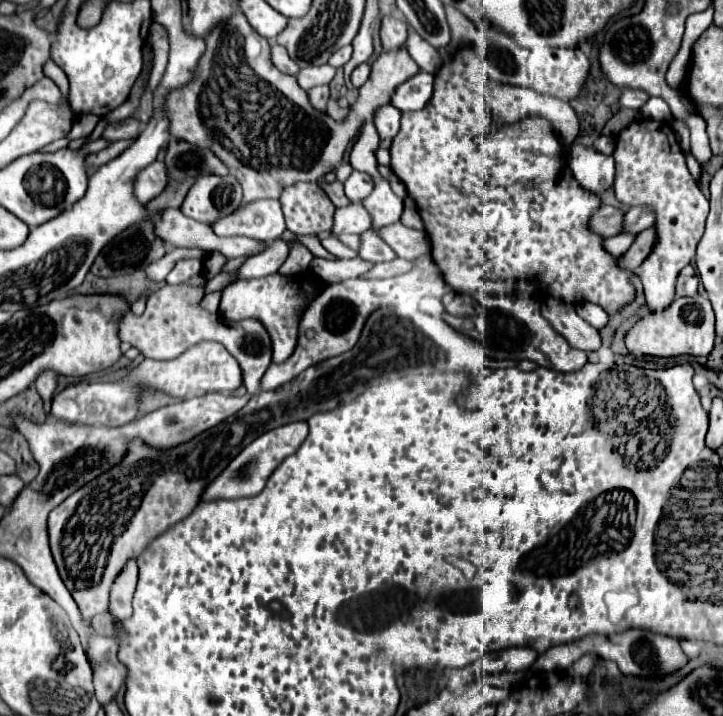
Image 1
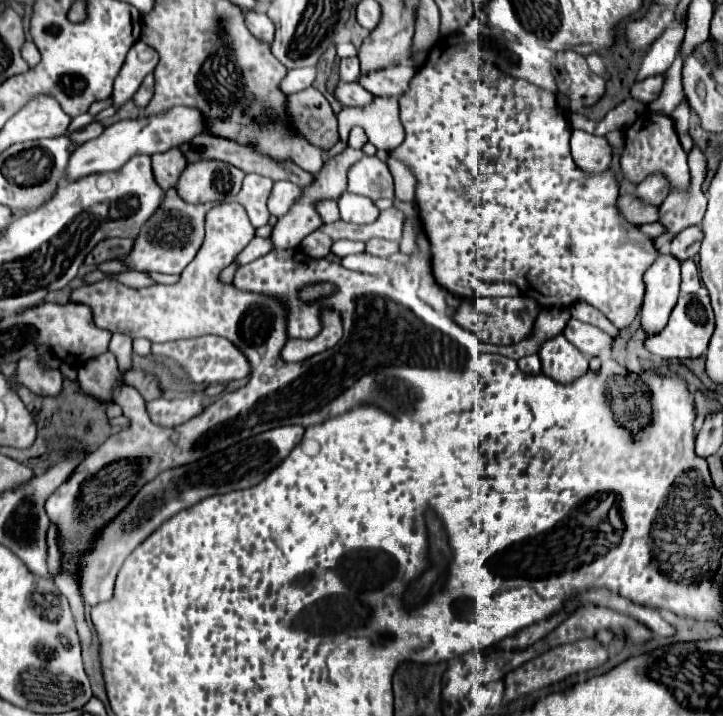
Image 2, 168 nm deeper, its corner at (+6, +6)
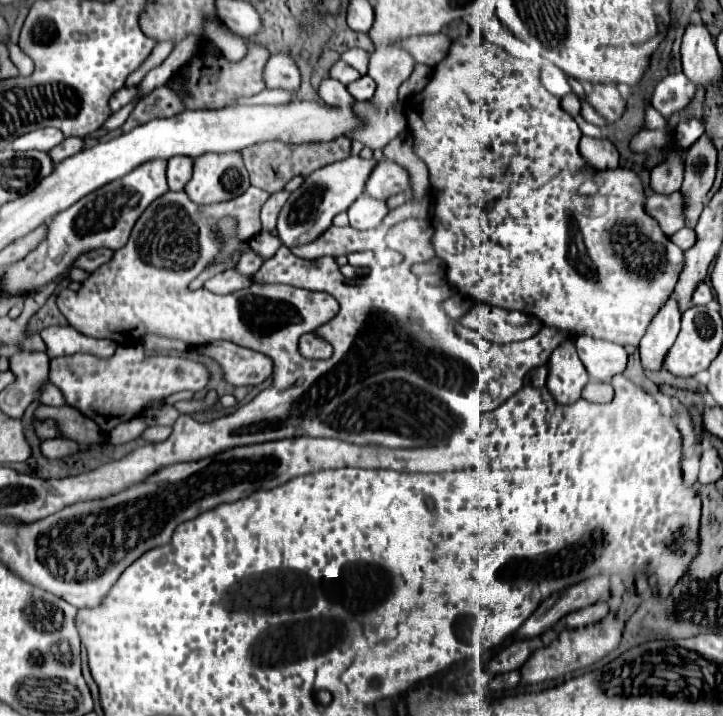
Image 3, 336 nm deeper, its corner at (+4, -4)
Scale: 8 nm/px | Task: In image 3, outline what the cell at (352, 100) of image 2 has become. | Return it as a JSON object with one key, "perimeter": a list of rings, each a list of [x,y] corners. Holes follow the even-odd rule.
{"perimeter":[[[327,78],[323,80],[323,84],[319,86],[319,96],[329,104],[329,106],[353,106],[355,100],[353,96],[347,92],[347,86],[343,86],[341,82]]]}

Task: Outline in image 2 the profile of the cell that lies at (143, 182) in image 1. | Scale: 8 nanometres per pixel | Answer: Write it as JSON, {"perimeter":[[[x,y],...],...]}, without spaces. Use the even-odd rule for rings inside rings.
{"perimeter":[[[171,148],[169,152],[155,154],[151,156],[151,160],[153,160],[155,180],[163,190],[173,188],[187,166],[187,160],[183,160],[183,152],[179,152],[179,148]]]}

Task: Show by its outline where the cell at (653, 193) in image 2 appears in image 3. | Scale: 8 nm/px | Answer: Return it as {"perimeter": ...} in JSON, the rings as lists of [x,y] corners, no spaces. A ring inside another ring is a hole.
{"perimeter":[[[669,158],[651,170],[651,190],[655,194],[673,194],[683,182],[683,158]]]}

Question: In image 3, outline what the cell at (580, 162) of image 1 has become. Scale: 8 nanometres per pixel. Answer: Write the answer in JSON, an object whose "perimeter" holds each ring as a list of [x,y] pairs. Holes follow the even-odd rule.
{"perimeter":[[[583,136],[579,142],[579,152],[581,152],[583,160],[587,162],[587,166],[591,166],[595,170],[617,168],[617,164],[619,164],[619,154],[607,138],[595,140],[595,138]]]}

